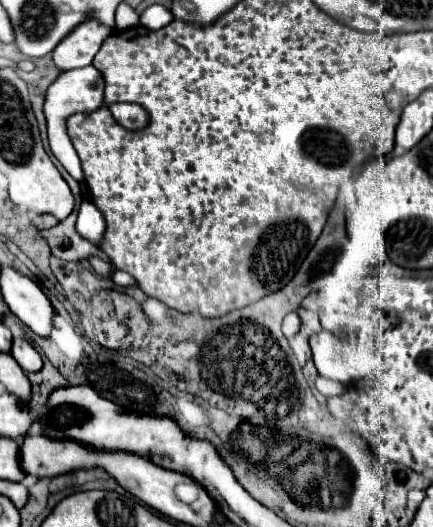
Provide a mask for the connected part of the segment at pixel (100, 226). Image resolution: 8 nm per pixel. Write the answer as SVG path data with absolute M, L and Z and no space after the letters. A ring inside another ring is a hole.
M88 199L82 201L76 229L84 239L88 239L96 245L98 245L98 241L102 241L102 233L106 231L106 221L104 221L102 213L98 211L98 207L94 207L94 203Z

